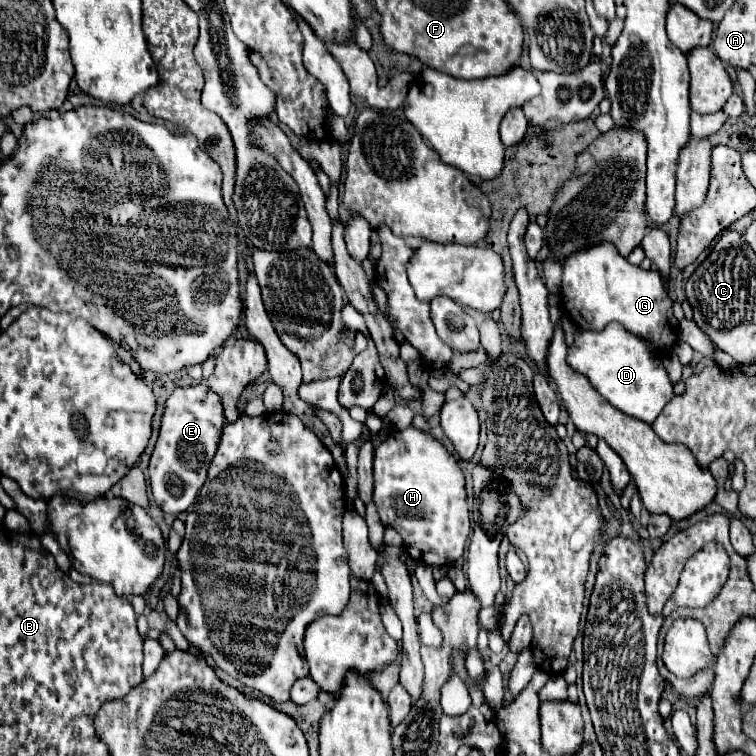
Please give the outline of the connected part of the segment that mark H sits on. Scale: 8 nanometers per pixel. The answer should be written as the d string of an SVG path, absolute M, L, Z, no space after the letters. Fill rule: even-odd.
M415 426L389 430L387 440L375 448L373 480L373 502L379 518L401 534L411 558L441 566L461 558L471 532L465 476L439 440Z

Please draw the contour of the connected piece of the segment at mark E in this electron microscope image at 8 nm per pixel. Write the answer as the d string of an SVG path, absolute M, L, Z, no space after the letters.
M207 386L175 388L167 398L159 438L149 460L149 484L155 504L165 514L181 514L193 502L203 486L211 456L217 450L221 430L225 426L223 404L219 396Z

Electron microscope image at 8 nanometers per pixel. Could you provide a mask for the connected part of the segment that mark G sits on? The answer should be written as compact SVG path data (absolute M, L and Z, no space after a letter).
M599 242L565 258L561 282L563 310L575 328L599 332L607 324L619 322L629 332L651 340L665 352L677 342L679 326L671 310L673 300L661 282L661 274L655 274L655 270L643 270L625 256L619 256L613 242Z

